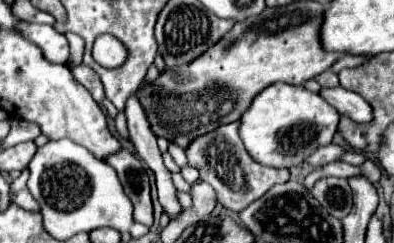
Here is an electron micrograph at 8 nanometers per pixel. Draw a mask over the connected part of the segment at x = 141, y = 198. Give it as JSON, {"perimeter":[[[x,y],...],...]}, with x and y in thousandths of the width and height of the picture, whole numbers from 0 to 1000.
{"perimeter":[[[307,617],[287,642],[277,642],[266,667],[292,691],[297,724],[317,774],[317,798],[332,815],[332,831],[343,848],[338,897],[368,930],[383,930],[388,922],[388,848],[383,848],[383,798],[378,798],[378,733],[373,733],[363,667],[322,617]]]}

